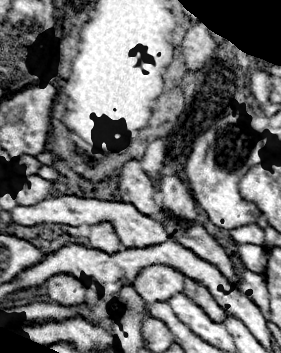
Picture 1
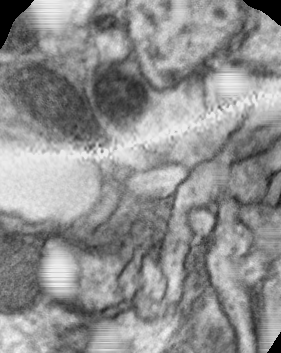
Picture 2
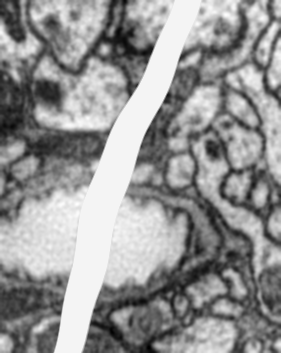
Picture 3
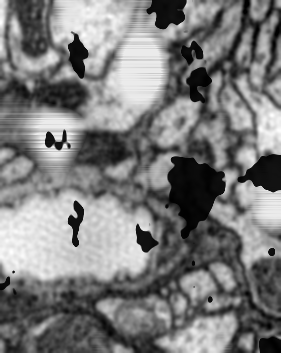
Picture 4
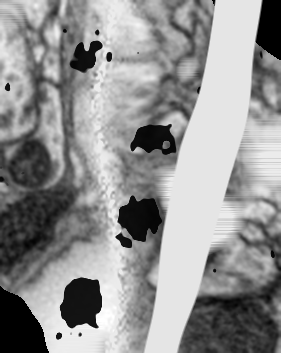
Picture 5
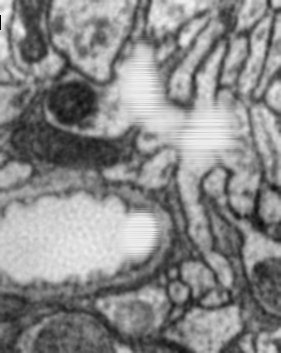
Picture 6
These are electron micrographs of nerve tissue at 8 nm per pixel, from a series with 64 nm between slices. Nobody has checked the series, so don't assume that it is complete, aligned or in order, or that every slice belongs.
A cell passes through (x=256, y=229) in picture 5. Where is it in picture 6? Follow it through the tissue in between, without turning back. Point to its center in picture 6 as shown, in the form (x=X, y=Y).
(x=179, y=293)

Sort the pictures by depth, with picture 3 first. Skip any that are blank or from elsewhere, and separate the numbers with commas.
3, 4, 6, 1, 2, 5

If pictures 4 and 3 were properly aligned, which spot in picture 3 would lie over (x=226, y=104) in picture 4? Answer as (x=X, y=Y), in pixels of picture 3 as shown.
(x=234, y=109)

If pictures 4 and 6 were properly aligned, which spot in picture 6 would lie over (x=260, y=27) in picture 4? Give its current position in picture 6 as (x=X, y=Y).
(x=259, y=25)

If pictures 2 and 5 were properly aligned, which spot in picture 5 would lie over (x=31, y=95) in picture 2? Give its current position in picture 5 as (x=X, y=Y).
(x=14, y=241)

